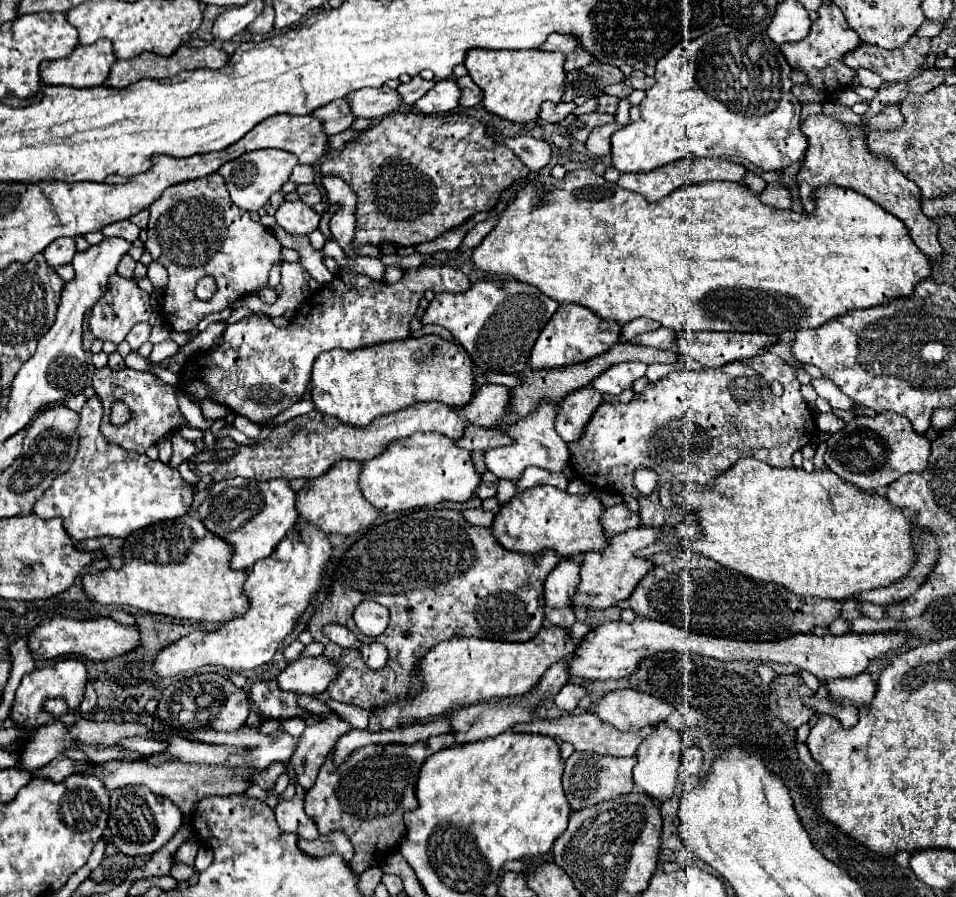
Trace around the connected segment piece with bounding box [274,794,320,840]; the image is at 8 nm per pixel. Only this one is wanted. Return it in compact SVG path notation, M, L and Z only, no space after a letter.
M296 794L292 800L282 800L276 808L276 820L278 820L278 826L284 830L284 832L292 832L300 838L306 838L306 840L314 840L318 838L318 826L316 822L304 814L304 800L302 800L302 794Z

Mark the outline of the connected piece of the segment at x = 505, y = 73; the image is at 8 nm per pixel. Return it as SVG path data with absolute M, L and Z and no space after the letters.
M470 50L464 66L482 90L482 106L504 120L534 128L542 102L560 102L564 90L564 58L542 50Z

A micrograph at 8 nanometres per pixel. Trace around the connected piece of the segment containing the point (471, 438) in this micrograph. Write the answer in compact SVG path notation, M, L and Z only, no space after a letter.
M470 424L464 432L464 438L460 438L456 442L458 442L458 446L462 446L466 450L478 452L478 450L490 450L496 446L506 446L506 444L512 444L514 440L500 428L482 428L482 426Z

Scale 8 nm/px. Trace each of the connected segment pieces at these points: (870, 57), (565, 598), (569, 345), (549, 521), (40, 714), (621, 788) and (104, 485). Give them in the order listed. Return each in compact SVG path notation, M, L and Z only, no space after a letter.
M914 36L910 44L898 50L882 50L872 44L864 44L846 54L846 64L854 70L868 68L882 76L886 82L902 82L924 64L928 50L928 38L918 36Z
M562 560L544 582L544 600L550 608L570 608L578 590L580 566L572 560Z
M562 304L556 310L556 314L550 318L550 322L544 326L544 330L540 332L530 352L528 366L530 368L560 368L560 366L586 362L610 350L610 346L618 342L618 334L620 334L618 322L606 322L598 318L592 310L580 304Z
M536 486L522 490L522 494L516 492L516 496L498 510L492 532L504 548L514 552L536 554L552 548L568 558L576 552L604 550L608 546L608 534L600 522L604 504L598 494L600 492L594 488L584 496L572 496L568 492L556 490L554 486Z
M68 658L68 660L58 660L54 666L44 666L40 670L34 670L30 674L26 674L16 690L16 698L12 702L12 708L10 708L10 718L14 720L16 726L22 726L26 730L32 730L34 726L44 726L50 722L50 714L44 710L44 702L50 700L50 698L62 698L68 706L68 714L60 716L60 720L64 723L74 722L73 718L76 718L76 710L82 702L82 696L84 696L84 690L86 690L86 682L88 682L88 674L86 674L86 666L82 660L74 660L74 658Z
M574 752L566 760L566 770L562 776L564 792L566 792L572 812L578 812L586 806L596 806L598 802L606 802L622 794L630 794L634 790L634 784L632 784L634 766L636 766L636 756L614 758L614 756L600 756L600 754L590 754L590 752Z
M92 396L80 410L80 448L74 464L50 486L50 490L46 490L46 494L42 494L34 504L34 514L40 518L60 516L66 532L74 540L100 536L126 538L134 530L188 514L196 486L160 460L150 460L146 454L126 452L116 444L108 444L98 428L100 418L102 402L98 396Z

